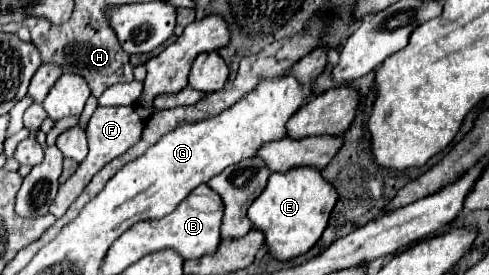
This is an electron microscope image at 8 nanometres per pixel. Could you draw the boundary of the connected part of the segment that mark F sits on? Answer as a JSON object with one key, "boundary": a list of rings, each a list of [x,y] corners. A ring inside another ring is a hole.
{"boundary":[[[185,86],[181,92],[177,94],[169,94],[169,96],[159,96],[153,100],[153,104],[147,108],[143,104],[131,104],[131,106],[105,106],[105,108],[97,108],[91,116],[91,120],[87,122],[87,140],[89,140],[89,154],[87,158],[79,164],[77,172],[65,182],[59,186],[59,192],[49,208],[49,212],[55,216],[55,218],[61,218],[67,208],[75,202],[75,198],[83,192],[83,188],[91,182],[93,174],[96,174],[105,166],[109,164],[113,158],[121,156],[123,152],[127,152],[133,144],[139,142],[141,138],[141,132],[145,128],[145,122],[149,120],[149,116],[153,116],[155,112],[159,110],[165,110],[165,108],[175,108],[175,106],[187,106],[187,104],[197,104],[201,98],[205,96],[205,92],[199,92],[191,86]]]}

